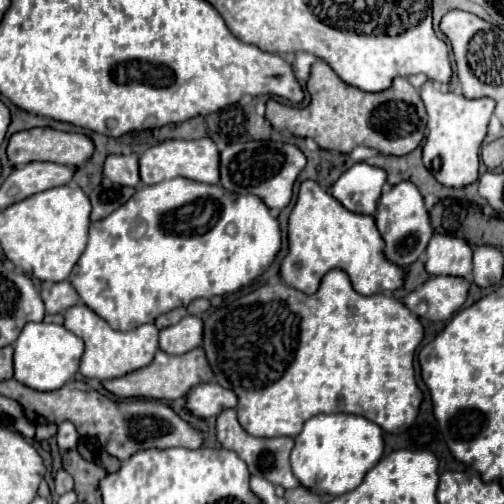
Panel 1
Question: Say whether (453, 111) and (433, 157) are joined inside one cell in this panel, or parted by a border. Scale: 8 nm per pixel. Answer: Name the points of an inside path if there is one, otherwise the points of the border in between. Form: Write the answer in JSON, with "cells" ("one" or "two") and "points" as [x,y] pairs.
{"cells":"one","points":[[444,141],[433,152]]}

